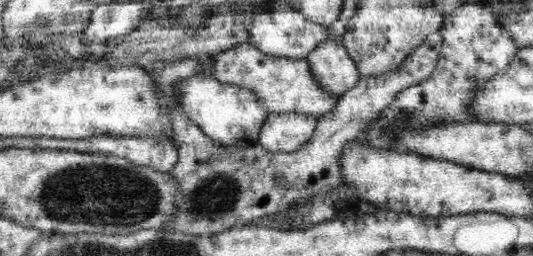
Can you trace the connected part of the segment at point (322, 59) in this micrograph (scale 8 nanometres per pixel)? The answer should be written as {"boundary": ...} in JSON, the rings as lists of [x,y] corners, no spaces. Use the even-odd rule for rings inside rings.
{"boundary":[[[340,36],[324,40],[308,54],[307,61],[312,79],[334,94],[343,94],[356,87],[360,79],[360,71]]]}

